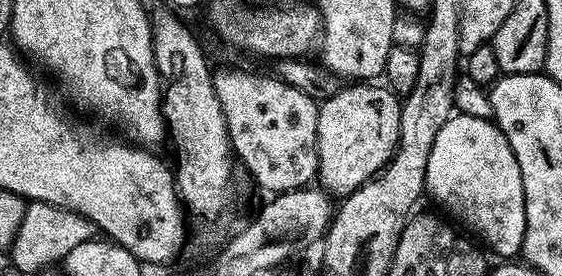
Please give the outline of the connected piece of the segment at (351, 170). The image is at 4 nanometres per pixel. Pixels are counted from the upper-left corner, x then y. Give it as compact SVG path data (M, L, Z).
M350 83L338 92L325 98L318 106L316 139L318 140L318 173L316 181L321 188L335 198L341 199L347 193L356 191L368 179L375 177L389 161L398 146L400 135L400 111L402 101L389 88L378 83Z

